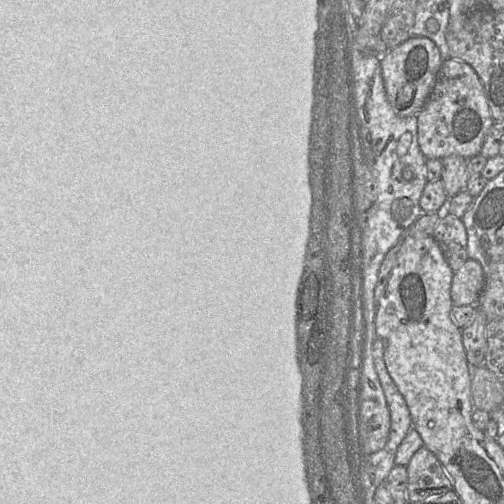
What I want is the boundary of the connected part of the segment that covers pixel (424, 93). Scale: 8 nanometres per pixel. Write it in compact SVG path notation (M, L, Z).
M413 37L381 55L386 95L395 113L402 118L416 117L427 102L436 75L443 63L437 45L426 37Z

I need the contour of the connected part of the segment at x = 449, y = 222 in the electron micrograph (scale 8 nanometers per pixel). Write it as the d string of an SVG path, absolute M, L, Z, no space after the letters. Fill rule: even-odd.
M438 213L439 220L432 237L439 245L453 272L469 258L467 253L467 231L462 220L450 213Z

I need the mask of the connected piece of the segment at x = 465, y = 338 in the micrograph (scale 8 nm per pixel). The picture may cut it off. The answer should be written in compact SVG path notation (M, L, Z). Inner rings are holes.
M479 310L473 322L462 329L462 343L470 367L477 367L484 362L487 349L486 324L488 319Z

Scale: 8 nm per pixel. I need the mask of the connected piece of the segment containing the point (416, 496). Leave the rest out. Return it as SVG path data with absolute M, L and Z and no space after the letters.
M426 447L419 448L406 466L407 498L419 503L432 495L453 489L452 480L437 457Z

